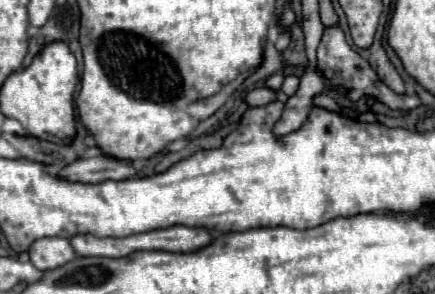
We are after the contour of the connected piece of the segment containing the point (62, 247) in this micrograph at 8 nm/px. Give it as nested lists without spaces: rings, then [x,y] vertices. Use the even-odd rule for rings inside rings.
[[[64,237],[38,239],[32,243],[28,253],[30,253],[30,261],[42,271],[62,267],[72,259],[76,259],[76,251],[72,251],[70,241]]]

